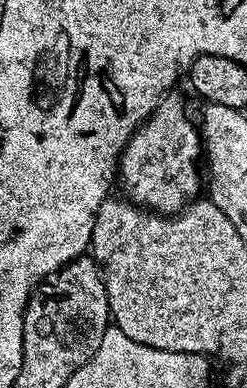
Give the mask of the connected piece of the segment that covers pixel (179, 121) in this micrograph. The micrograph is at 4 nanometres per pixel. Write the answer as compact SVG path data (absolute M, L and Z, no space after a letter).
M173 96L160 99L154 113L132 133L131 140L120 153L118 167L118 186L121 186L123 197L135 202L137 206L154 214L171 216L179 214L197 201L202 194L202 139L197 123L184 111L184 106Z

